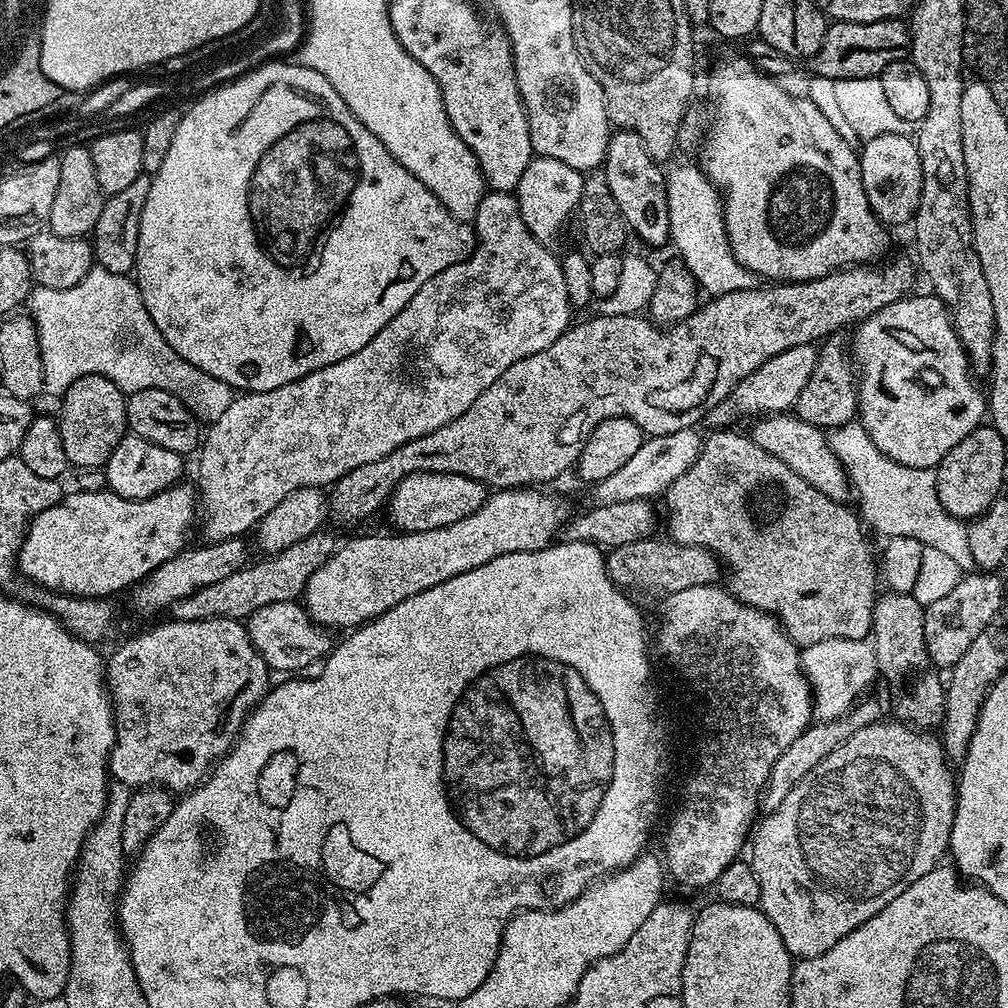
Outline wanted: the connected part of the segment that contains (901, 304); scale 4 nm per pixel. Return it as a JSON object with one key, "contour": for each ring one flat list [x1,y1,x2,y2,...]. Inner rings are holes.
{"contour":[[909,294,863,317,855,328,856,337,852,340,852,348,850,344,850,352,854,360,856,355,858,365,859,423,870,434,874,446,888,459,907,468,935,469,941,458,954,450,966,434,981,427,983,420,980,419,986,416,985,393,976,389,977,381,969,369,968,355,960,344,943,300,935,294]]}

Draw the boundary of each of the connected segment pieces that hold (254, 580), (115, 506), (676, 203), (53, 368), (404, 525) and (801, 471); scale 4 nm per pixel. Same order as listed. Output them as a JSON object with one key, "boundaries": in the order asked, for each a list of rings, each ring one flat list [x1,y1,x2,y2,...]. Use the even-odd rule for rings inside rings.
{"boundaries":[[[321,530,310,534,302,538,302,542,294,542,286,550,264,558,261,564,249,563,230,574,230,578,214,582,214,586,206,586,193,596,182,598,172,605,171,615,177,620,205,620,210,616,224,616,227,620,243,621,254,615,262,606,287,600,299,601,314,570,321,568,338,547,338,540,327,536,326,532]],[[173,486,164,492,159,492,157,496,151,496,145,500,127,500,122,498,118,493,105,490,103,492,81,492,73,491,73,496,65,495,59,504,50,506,46,510,42,510,37,516,31,517,30,523,25,531,24,540,20,543,18,549,18,568,25,572,30,579,36,580,37,585,43,586,45,589,51,590,56,594,65,596,86,596,89,598,108,598,113,594,111,592,120,592,131,589,140,583,144,577,150,575,158,566,162,566,162,562,166,562,170,558,174,558,180,552,185,551,186,543,184,539,188,536,188,527,192,524,192,504,194,508,194,492,188,488,180,488,181,486]],[[680,164,673,172,669,171,666,179,668,182,668,220,672,224,671,239,673,241,688,240,681,246,679,255,682,257,683,262,688,265,689,271,696,277,699,287,701,289,705,288,709,297,720,296,723,292,733,292,739,288,753,287,753,273,740,265,731,244,728,243,728,232,724,226,722,200,718,195,716,185,704,175,699,167,693,166,691,168,688,164]],[[96,266,86,274,86,278,82,278,82,282,78,282,78,286,70,286,66,290,33,287,30,293,31,304,30,315,40,336,40,361,44,367,44,392,47,395,63,397,73,380,96,373,115,382,125,394,147,388,175,392,201,422,211,422,226,414,226,406,230,406,234,398,234,389,226,382,206,374,206,370,198,370,198,366,183,360,169,346,166,338,162,338,162,334,154,326,131,275,114,274],[124,323,128,323,128,332,132,337,120,348,120,327]],[[415,472,402,479,389,497,386,512,400,532,421,532,452,525,469,517,482,507,486,499,485,485,464,475,444,475,441,472]],[[773,414,760,418,751,425,750,439,770,454,774,454,782,462,801,476,810,486,822,490,822,494,835,497,836,492,849,491,850,480,840,460,828,445,828,436,813,424,807,424,795,414],[756,424,756,425,755,425]]]}

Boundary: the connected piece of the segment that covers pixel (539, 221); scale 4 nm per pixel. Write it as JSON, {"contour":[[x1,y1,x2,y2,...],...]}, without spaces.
{"contour":[[536,156,530,162,530,166,526,166,526,174,520,180,520,184,516,187,514,193,516,205,520,207,520,217,528,232,532,237,541,242,549,242,560,232,560,227,568,220,568,215,573,215,574,209,580,203,580,195,582,194,582,186,584,185,584,176,578,170,574,170,570,166,566,166,566,162,558,162,549,156]]}

